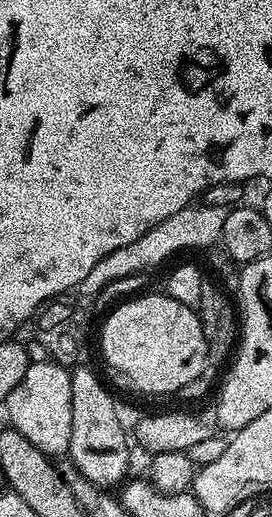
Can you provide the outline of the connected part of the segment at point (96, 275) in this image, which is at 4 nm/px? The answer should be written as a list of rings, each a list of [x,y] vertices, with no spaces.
[[[192,203],[177,213],[171,214],[165,221],[154,225],[131,245],[117,249],[101,258],[91,269],[91,273],[84,278],[77,288],[78,294],[85,297],[97,294],[113,281],[119,281],[133,273],[145,271],[161,264],[173,253],[187,249],[201,249],[214,245],[220,240],[222,225],[227,219],[230,208],[225,206],[207,206],[204,203]]]

